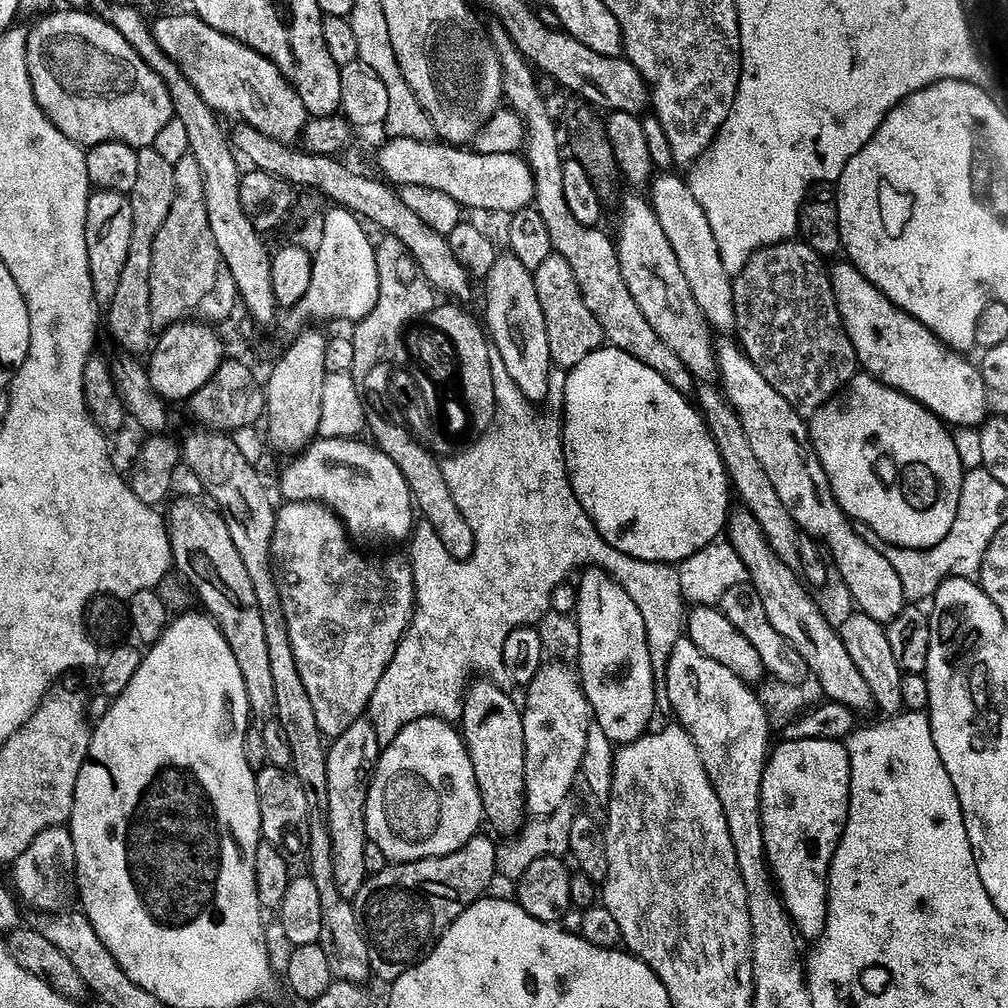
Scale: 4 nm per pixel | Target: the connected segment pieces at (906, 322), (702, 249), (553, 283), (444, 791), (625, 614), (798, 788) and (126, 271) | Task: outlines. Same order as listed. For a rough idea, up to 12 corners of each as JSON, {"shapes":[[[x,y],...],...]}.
{"shapes":[[[852,263],[832,289],[859,367],[957,429],[990,416],[979,367]],[[681,177],[651,199],[693,296],[717,333],[736,330],[734,280],[706,210]],[[572,267],[534,272],[553,363],[581,364],[605,343]],[[410,722],[380,753],[366,830],[392,864],[485,823],[468,745]],[[608,573],[579,577],[578,673],[616,746],[658,712],[642,610]],[[838,740],[786,741],[764,770],[768,867],[801,937],[826,930],[848,825]],[[138,151],[130,254],[106,312],[128,354],[154,344],[154,238],[176,197],[176,165]]]}

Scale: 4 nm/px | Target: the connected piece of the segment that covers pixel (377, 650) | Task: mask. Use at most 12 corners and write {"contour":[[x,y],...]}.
{"contour":[[325,504],[272,550],[326,738],[365,719],[416,610],[407,555],[356,557]]}

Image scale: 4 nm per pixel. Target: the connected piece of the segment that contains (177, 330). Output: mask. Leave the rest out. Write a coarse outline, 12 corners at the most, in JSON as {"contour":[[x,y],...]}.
{"contour":[[215,327],[165,329],[146,364],[164,402],[188,402],[226,359]]}

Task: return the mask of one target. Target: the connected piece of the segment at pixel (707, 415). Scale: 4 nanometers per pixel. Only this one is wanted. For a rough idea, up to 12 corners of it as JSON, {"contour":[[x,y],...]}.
{"contour":[[711,383],[699,411],[731,487],[774,551],[800,562],[801,533],[740,416]]}

